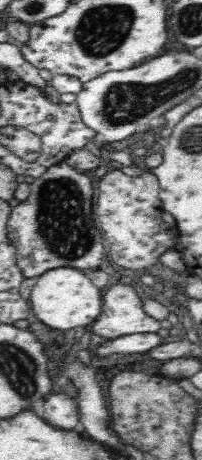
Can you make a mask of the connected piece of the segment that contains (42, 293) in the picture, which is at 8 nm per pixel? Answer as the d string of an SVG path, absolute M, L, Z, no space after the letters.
M62 266L52 269L39 276L28 298L35 316L43 324L57 330L72 330L77 326L91 324L101 314L103 290L95 286L86 272L75 267Z

